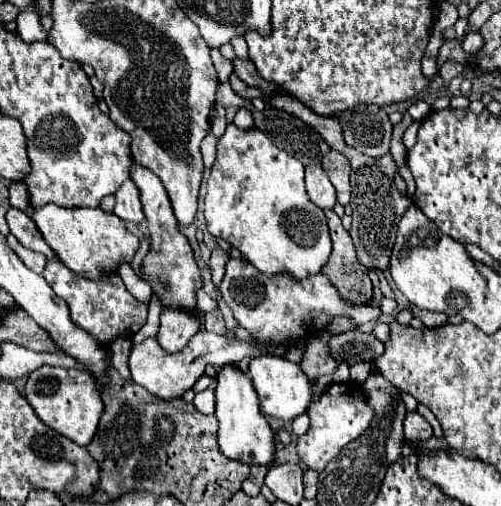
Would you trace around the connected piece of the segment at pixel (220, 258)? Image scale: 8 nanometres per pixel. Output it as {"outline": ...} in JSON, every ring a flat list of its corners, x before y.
{"outline":[[220,247,212,249,212,257,210,257,210,269,212,269,212,281,216,285,220,285,222,277,224,277,224,265,228,263,228,253]]}

